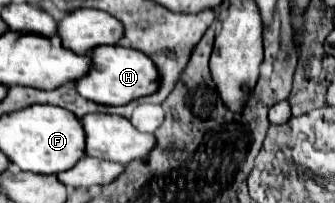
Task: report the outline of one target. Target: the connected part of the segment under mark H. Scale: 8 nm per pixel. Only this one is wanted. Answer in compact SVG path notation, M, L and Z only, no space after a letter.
M109 45L97 47L91 51L91 71L89 75L77 81L77 91L81 97L101 103L101 105L123 105L133 99L153 95L159 89L159 69L157 65L143 53L131 47Z

